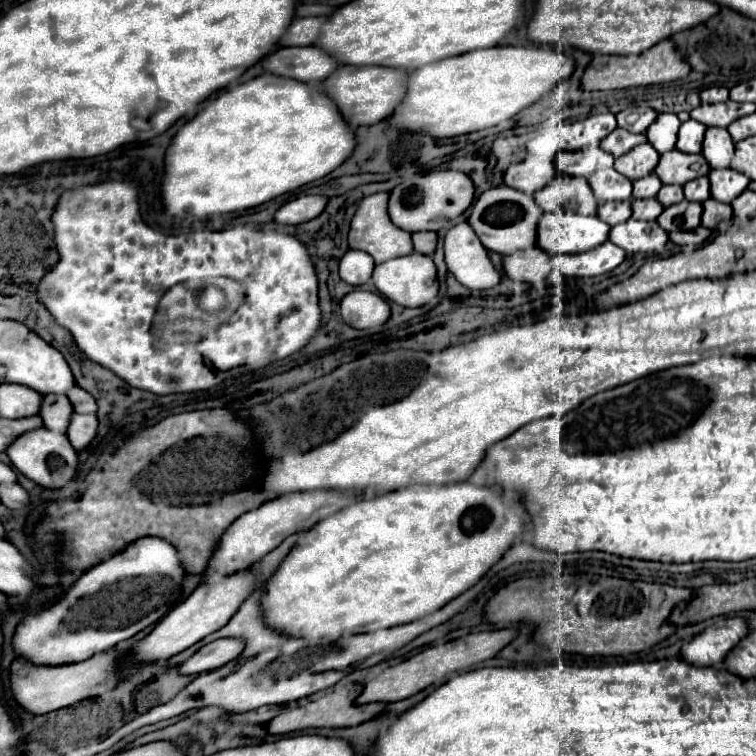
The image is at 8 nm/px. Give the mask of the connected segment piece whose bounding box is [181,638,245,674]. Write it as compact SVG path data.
M221 638L207 646L203 646L199 652L195 652L187 662L181 664L183 674L201 674L215 668L221 668L223 664L235 660L245 650L243 638Z

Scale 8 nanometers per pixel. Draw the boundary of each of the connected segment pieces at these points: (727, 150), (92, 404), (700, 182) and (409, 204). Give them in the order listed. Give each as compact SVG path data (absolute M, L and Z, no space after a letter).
M709 128L703 142L703 156L711 168L729 168L733 160L733 140L725 128Z
M73 386L67 398L71 400L75 412L79 412L79 414L93 414L93 416L97 414L97 402L95 402L95 398L91 394L85 394L79 386Z
M701 176L701 178L695 178L695 180L687 182L683 186L683 190L685 190L685 198L693 200L693 202L705 202L707 198L711 198L711 194L709 194L709 178L707 176Z
M437 170L427 174L417 174L391 190L389 216L391 222L407 232L435 230L439 232L445 224L459 218L473 202L473 182L465 172L459 170Z

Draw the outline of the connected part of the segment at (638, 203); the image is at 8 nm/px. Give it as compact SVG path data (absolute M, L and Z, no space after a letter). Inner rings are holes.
M657 198L649 200L633 200L633 218L637 220L655 220L661 214L663 206Z

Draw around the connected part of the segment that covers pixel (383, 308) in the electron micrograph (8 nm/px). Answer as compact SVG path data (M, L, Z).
M353 290L341 300L341 316L349 326L369 330L383 326L391 318L391 306L375 292Z

